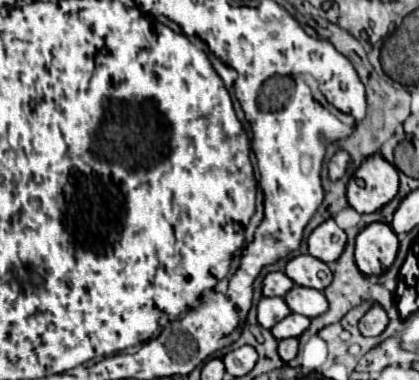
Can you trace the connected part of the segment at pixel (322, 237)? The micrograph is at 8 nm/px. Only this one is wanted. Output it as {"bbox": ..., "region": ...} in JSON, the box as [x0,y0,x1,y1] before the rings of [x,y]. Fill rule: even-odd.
{"bbox":[307,218,347,264],"region":[[[329,218],[311,232],[307,246],[309,246],[309,254],[331,264],[341,256],[345,242],[347,242],[345,232],[335,224],[333,218]]]}

